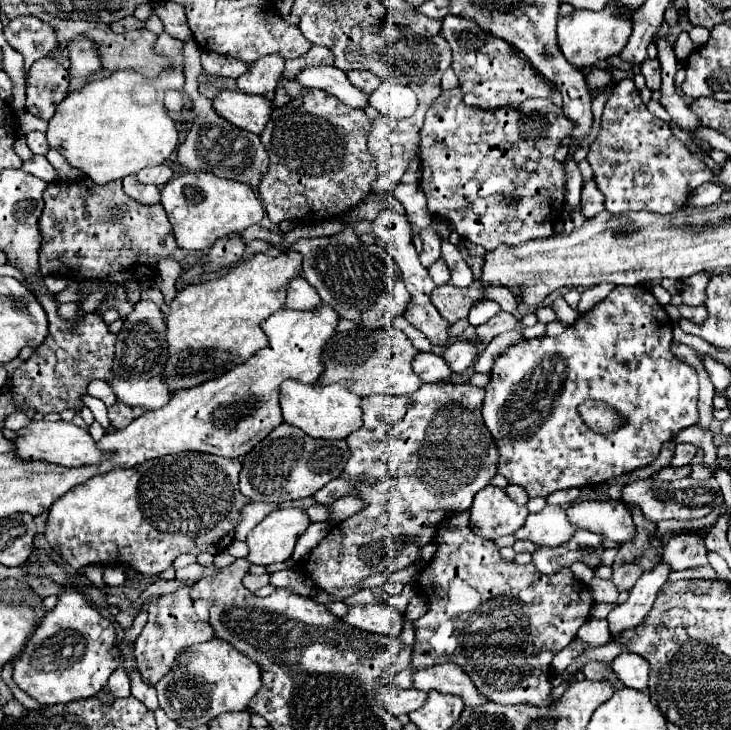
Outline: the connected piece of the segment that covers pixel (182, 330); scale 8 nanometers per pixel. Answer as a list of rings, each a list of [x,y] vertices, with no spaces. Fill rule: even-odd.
[[[295,251],[281,253],[275,259],[271,259],[267,253],[255,253],[249,259],[243,259],[241,263],[231,267],[231,271],[225,273],[223,277],[217,277],[217,279],[211,279],[205,283],[187,285],[185,289],[181,289],[177,293],[175,301],[169,305],[171,313],[165,321],[167,323],[165,343],[167,343],[169,357],[167,357],[167,365],[163,367],[163,381],[169,387],[169,391],[175,393],[181,389],[191,389],[209,379],[215,379],[215,377],[231,371],[233,367],[241,365],[243,361],[247,361],[257,349],[265,347],[267,337],[261,331],[259,323],[283,307],[283,303],[285,303],[283,287],[289,277],[301,275],[299,263],[301,263],[301,259],[299,259],[299,253],[295,253]]]

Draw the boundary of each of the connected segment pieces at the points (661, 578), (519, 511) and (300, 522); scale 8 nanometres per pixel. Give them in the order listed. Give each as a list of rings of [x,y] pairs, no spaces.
[[[661,561],[659,567],[655,567],[655,571],[649,571],[647,575],[639,577],[639,581],[635,583],[635,587],[629,593],[629,599],[625,603],[617,605],[607,615],[611,637],[617,637],[629,629],[635,629],[645,619],[645,615],[653,607],[653,601],[655,601],[659,589],[667,581],[669,573],[671,573],[671,567],[663,567],[663,561]]]
[[[487,485],[475,495],[469,513],[471,529],[475,535],[483,535],[485,539],[515,533],[519,527],[523,527],[529,515],[527,507],[511,501],[505,489],[495,485]]]
[[[279,507],[271,511],[245,539],[249,547],[247,561],[271,565],[291,557],[293,547],[309,527],[309,517],[297,507]]]

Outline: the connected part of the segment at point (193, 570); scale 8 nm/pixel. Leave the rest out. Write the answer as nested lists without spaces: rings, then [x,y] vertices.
[[[193,563],[193,565],[189,565],[189,567],[176,569],[176,579],[179,581],[187,581],[187,579],[193,579],[193,581],[197,581],[197,579],[201,579],[201,577],[209,577],[209,575],[215,575],[219,571],[219,567],[217,565],[211,565],[211,567],[201,567],[199,563]]]

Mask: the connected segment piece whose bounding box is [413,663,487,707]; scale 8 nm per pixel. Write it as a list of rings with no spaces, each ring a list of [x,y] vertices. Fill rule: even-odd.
[[[441,663],[425,669],[413,669],[413,687],[417,687],[419,691],[435,689],[441,693],[459,695],[463,697],[467,707],[475,707],[487,701],[475,691],[471,679],[467,679],[467,675],[463,675],[463,671],[459,671],[455,663]]]

